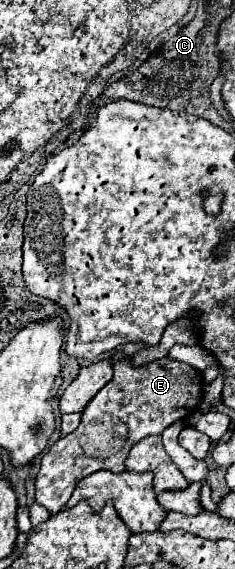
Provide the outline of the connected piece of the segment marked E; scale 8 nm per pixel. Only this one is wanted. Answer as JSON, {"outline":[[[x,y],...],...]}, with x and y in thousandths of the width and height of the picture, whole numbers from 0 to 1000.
{"outline":[[[562,626],[502,633],[485,640],[485,664],[374,707],[340,749],[306,763],[264,766],[179,805],[153,837],[153,882],[213,903],[255,900],[357,837],[417,826],[528,830],[545,794],[587,773],[689,763],[732,742],[783,738],[851,717],[860,675],[860,657],[834,647],[723,629],[604,643],[570,643]]]}

